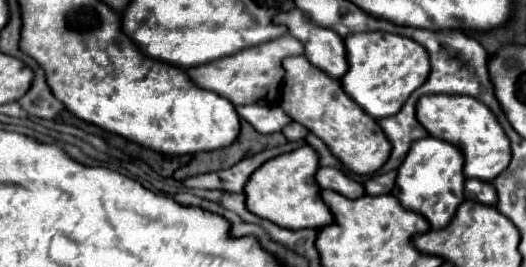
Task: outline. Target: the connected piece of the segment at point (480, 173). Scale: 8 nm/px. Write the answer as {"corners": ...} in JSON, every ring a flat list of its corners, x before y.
{"corners":[[430,94,422,96,416,106,418,122,430,136,454,144,464,154,464,176,492,182,510,164,510,140,498,118,488,106,472,96]]}

